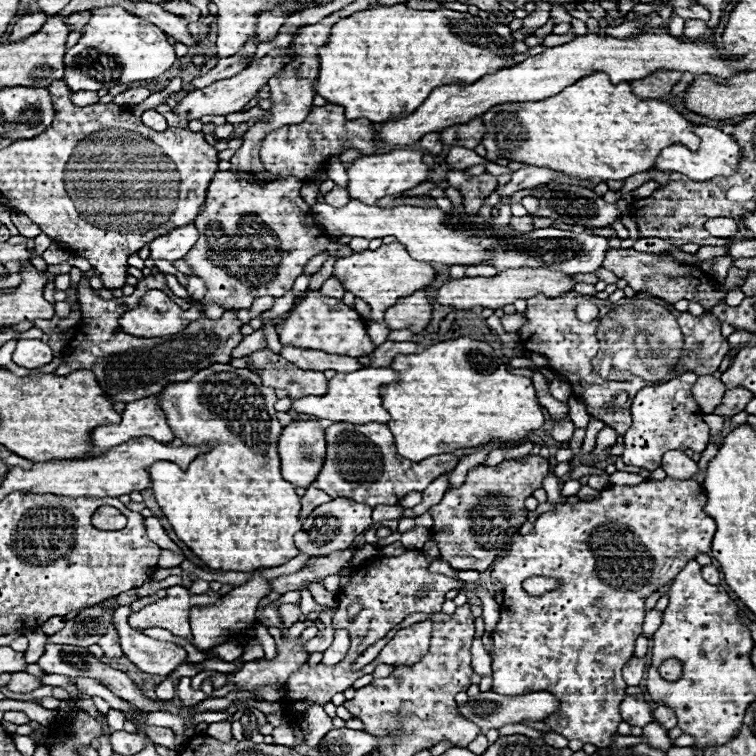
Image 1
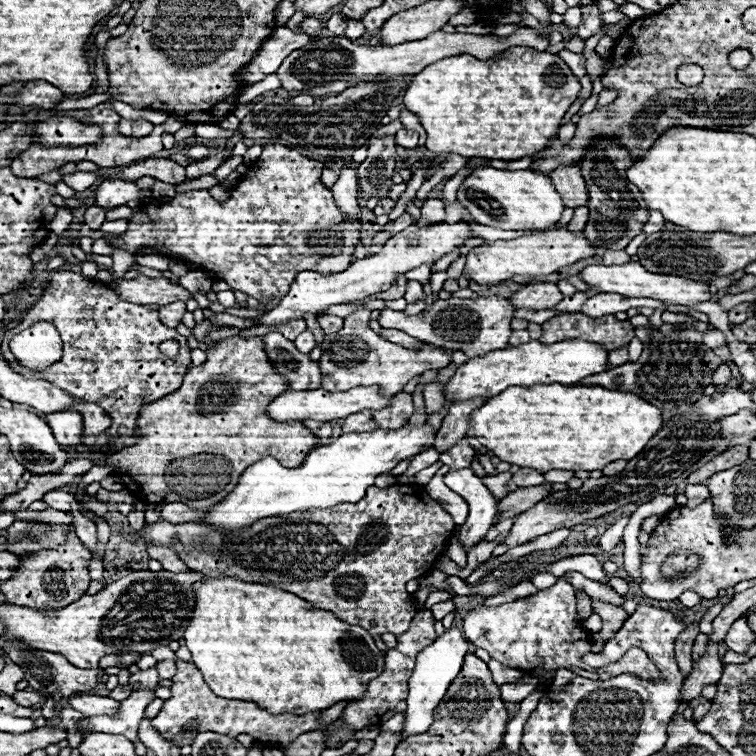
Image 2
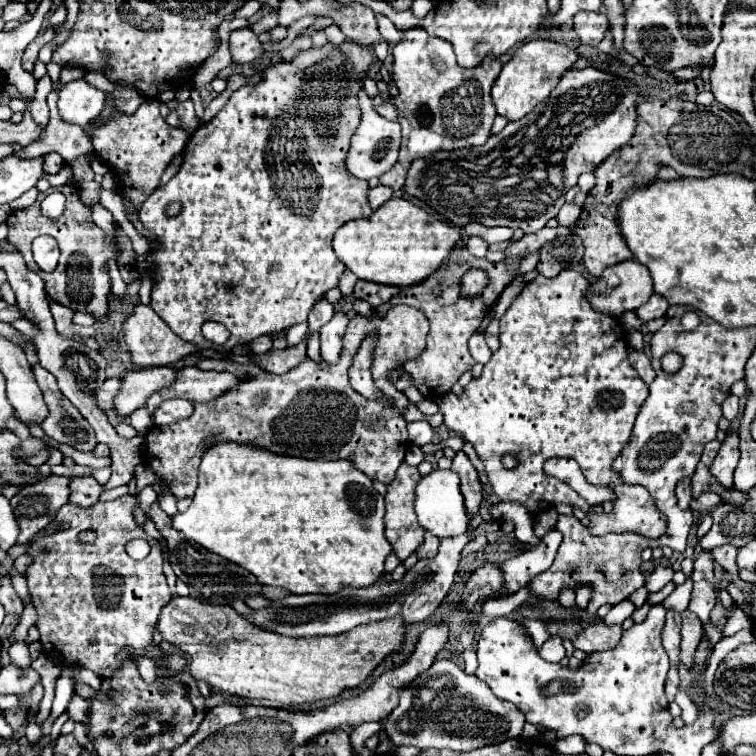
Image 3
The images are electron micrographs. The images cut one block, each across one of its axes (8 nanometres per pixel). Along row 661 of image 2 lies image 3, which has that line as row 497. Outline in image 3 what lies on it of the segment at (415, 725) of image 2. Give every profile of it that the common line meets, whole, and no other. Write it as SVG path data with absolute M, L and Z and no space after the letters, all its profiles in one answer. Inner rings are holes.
M436 468L432 474L424 476L416 486L416 514L422 528L434 536L458 536L468 532L472 518L466 512L464 496L460 494L458 474L452 470Z

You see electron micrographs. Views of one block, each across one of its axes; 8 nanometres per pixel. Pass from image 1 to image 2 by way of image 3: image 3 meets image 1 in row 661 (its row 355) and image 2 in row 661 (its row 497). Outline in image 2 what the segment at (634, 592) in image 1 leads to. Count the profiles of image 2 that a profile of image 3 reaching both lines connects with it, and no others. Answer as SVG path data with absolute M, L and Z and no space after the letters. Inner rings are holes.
M564 574L554 586L538 590L532 596L518 598L494 608L476 606L464 616L462 630L466 640L476 648L488 650L492 660L538 678L544 674L556 674L558 668L582 668L580 656L592 650L592 634L576 616L578 610L574 586L570 584L568 574ZM636 646L630 648L618 662L608 664L608 666L604 666L604 668L590 670L590 672L596 672L596 674L610 672L612 676L618 676L618 674L634 674L634 676L648 678L648 680L660 678L660 672L658 672L656 666L650 662L650 658L646 656L646 652L644 652L642 648L636 648Z

